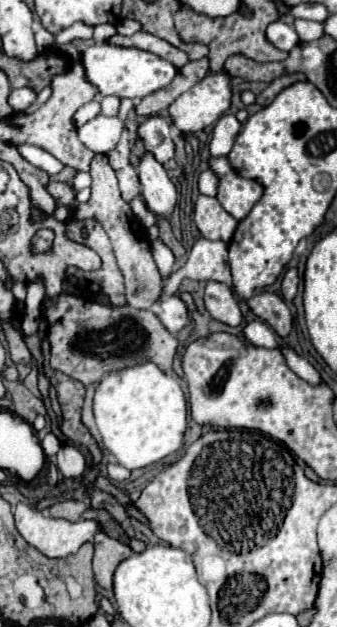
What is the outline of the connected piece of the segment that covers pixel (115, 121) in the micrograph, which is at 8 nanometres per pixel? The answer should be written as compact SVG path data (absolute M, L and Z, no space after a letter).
M99 115L83 125L83 145L93 153L109 153L119 143L123 123L119 117Z

